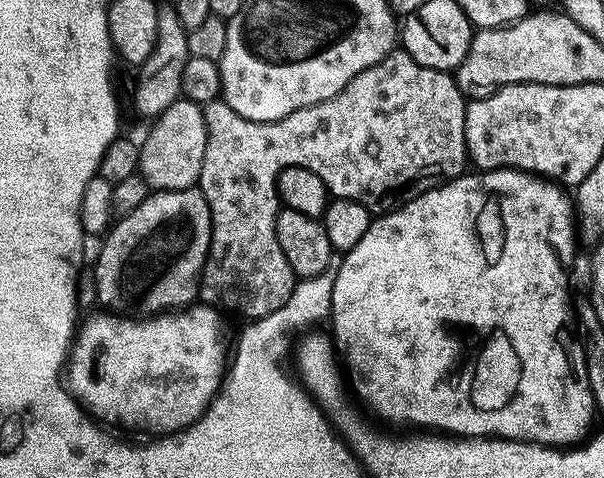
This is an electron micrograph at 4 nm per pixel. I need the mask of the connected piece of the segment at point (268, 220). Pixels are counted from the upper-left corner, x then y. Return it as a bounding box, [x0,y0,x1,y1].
[198,48,470,320]

